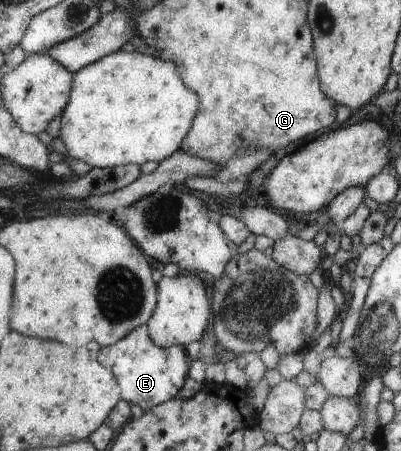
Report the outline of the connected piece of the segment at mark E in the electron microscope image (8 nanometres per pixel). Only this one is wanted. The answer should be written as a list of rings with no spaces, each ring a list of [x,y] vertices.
[[[146,324],[137,326],[116,344],[100,349],[98,358],[104,367],[114,370],[118,374],[118,382],[122,382],[122,396],[130,404],[138,404],[142,410],[147,411],[153,406],[162,404],[164,401],[174,399],[176,392],[186,382],[188,372],[188,356],[182,346],[159,347],[150,338]]]

